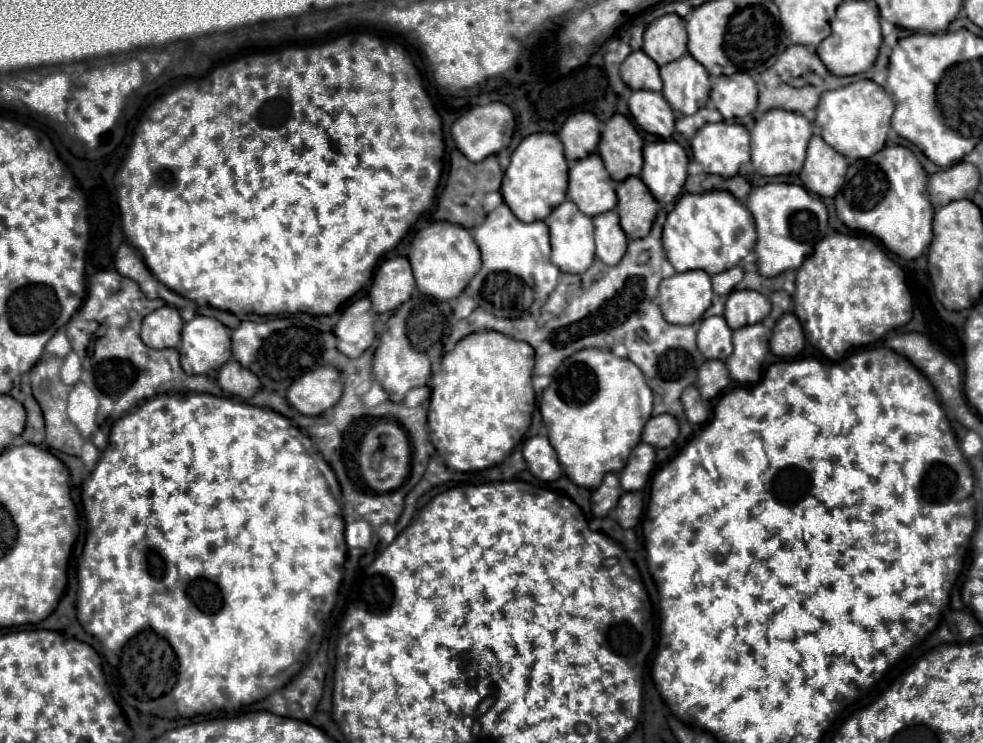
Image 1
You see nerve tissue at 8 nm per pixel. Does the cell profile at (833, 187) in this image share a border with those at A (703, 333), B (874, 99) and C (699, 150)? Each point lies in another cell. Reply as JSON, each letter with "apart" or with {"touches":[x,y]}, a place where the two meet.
{"A":"apart","B":{"touches":[832,148]},"C":"apart"}

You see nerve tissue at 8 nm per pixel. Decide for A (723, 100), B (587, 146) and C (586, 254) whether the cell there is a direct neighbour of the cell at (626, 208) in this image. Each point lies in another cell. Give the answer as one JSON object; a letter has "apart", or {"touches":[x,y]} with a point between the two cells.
{"A":"apart","B":"apart","C":"apart"}

